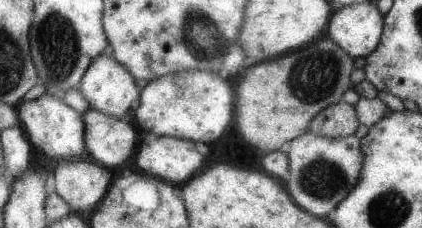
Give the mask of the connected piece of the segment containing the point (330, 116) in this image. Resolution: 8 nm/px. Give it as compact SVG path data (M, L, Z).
M341 101L325 108L320 112L310 125L310 131L315 136L325 138L347 138L357 132L361 126L356 105Z

